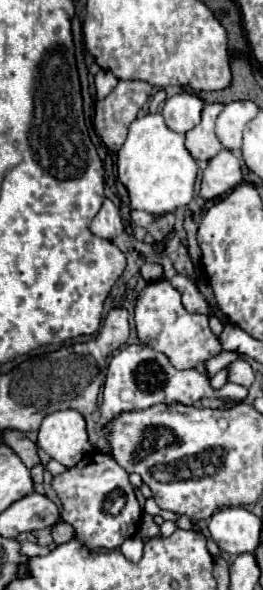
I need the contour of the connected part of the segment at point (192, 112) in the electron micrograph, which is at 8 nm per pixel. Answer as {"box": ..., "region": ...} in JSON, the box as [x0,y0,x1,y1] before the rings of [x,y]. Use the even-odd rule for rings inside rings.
{"box":[162,94,204,134],"region":[[[176,94],[164,102],[162,116],[166,120],[166,126],[174,132],[186,134],[196,124],[200,124],[200,112],[204,102],[196,94]]]}

